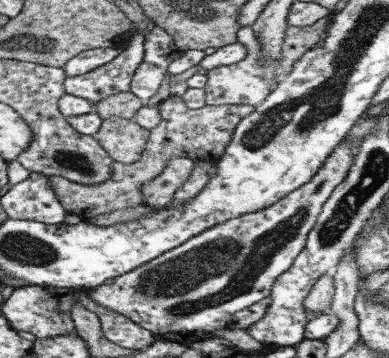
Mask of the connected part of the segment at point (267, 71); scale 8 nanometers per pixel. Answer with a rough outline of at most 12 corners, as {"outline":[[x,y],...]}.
{"outline":[[250,26],[243,60],[207,72],[206,104],[255,107],[281,77]]}

